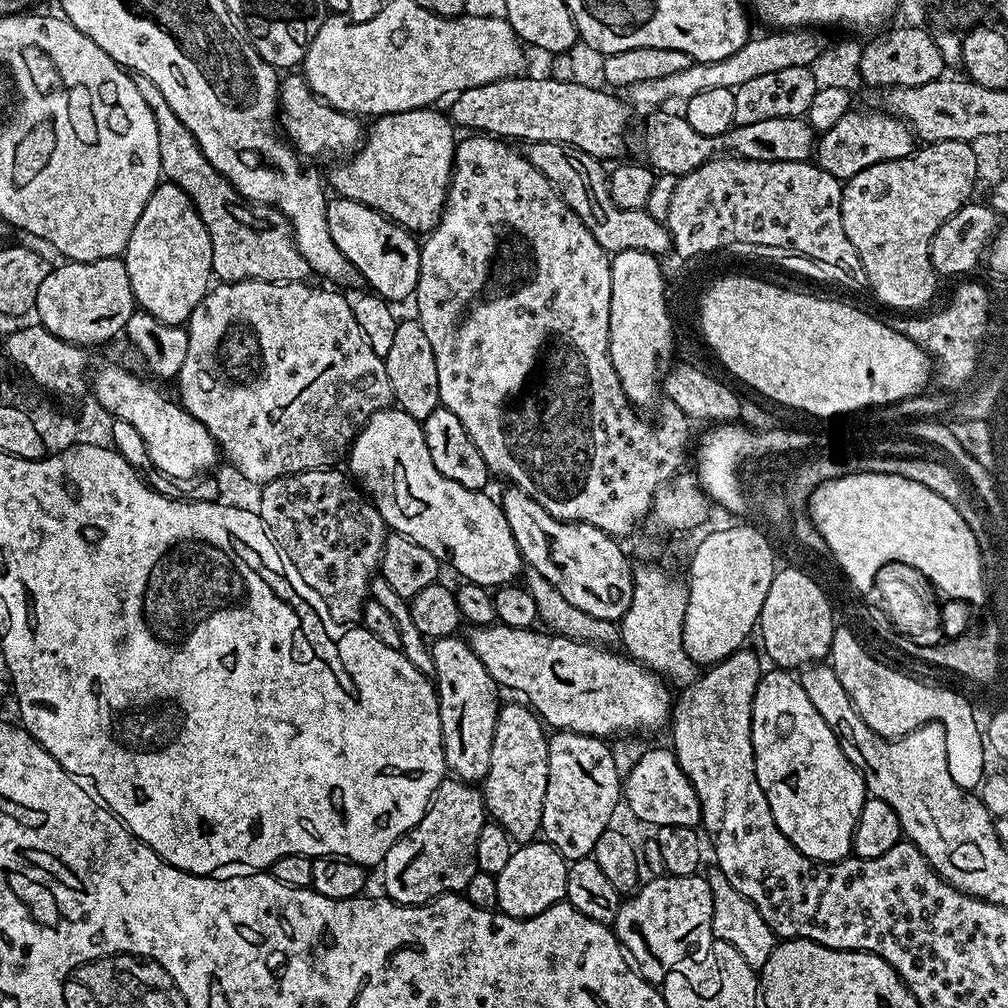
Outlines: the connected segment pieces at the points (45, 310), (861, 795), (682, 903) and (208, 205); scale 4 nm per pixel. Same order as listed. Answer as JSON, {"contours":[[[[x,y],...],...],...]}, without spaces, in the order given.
{"contours":[[[[111,256],[94,262],[69,260],[60,262],[57,268],[55,265],[38,289],[34,312],[40,315],[37,316],[39,324],[50,330],[50,334],[71,344],[89,346],[104,344],[116,335],[119,337],[137,308],[123,259]]],[[[788,670],[771,671],[761,675],[752,707],[752,745],[758,786],[762,786],[762,794],[766,794],[766,802],[770,802],[770,814],[774,814],[778,830],[786,834],[790,843],[811,860],[836,864],[852,852],[852,835],[866,799],[864,779],[850,758],[842,754],[834,730],[830,730],[826,718],[814,710],[814,702],[806,698],[806,690],[799,679]]],[[[660,875],[645,879],[635,889],[632,897],[625,899],[616,915],[614,931],[620,947],[630,957],[631,963],[643,980],[660,986],[666,976],[675,967],[693,954],[704,953],[711,949],[714,939],[712,934],[712,915],[714,914],[714,898],[710,894],[710,886],[703,875],[670,876]]],[[[134,74],[132,81],[138,94],[142,94],[142,99],[146,101],[146,106],[150,106],[150,114],[154,114],[154,126],[158,126],[158,158],[160,159],[161,177],[167,183],[178,186],[188,195],[206,226],[206,234],[210,234],[213,277],[217,281],[229,284],[239,280],[307,281],[310,276],[308,263],[298,250],[292,226],[285,216],[271,204],[254,204],[251,200],[245,200],[243,196],[239,196],[232,183],[222,178],[222,174],[218,174],[214,166],[210,166],[206,154],[202,154],[198,142],[194,142],[194,134],[190,134],[190,130],[182,126],[178,114],[170,110],[166,98],[158,91],[158,86],[154,86],[154,82],[150,82],[150,78],[146,78],[145,75]]]]}

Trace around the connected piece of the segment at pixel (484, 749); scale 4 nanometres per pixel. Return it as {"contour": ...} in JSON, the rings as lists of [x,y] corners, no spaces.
{"contour":[[[459,635],[442,636],[433,639],[430,647],[436,671],[436,699],[440,701],[445,769],[455,779],[473,786],[479,785],[490,770],[490,746],[494,746],[494,726],[500,713],[501,693],[490,678],[482,658],[474,654],[467,639]]]}

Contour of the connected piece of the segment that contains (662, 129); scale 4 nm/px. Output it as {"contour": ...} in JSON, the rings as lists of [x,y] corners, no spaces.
{"contour":[[[656,110],[644,124],[644,152],[647,163],[651,165],[657,173],[668,172],[677,178],[684,176],[687,172],[692,172],[698,166],[702,166],[707,160],[725,156],[738,156],[741,160],[757,160],[758,162],[798,162],[808,160],[813,155],[814,145],[818,139],[818,133],[804,116],[767,116],[758,122],[749,124],[736,124],[728,128],[717,136],[707,136],[698,134],[690,122],[684,120],[683,115],[668,110]]]}

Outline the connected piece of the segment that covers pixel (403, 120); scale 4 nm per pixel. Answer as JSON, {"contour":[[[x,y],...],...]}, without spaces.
{"contour":[[[435,107],[415,108],[405,112],[391,112],[385,116],[375,117],[367,125],[362,143],[329,176],[326,176],[337,197],[362,202],[378,210],[389,220],[407,228],[413,234],[427,234],[440,221],[444,203],[448,197],[448,183],[452,181],[452,163],[458,143],[457,129],[451,119]]]}

